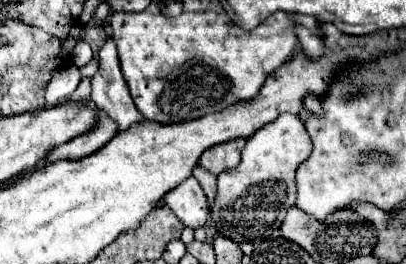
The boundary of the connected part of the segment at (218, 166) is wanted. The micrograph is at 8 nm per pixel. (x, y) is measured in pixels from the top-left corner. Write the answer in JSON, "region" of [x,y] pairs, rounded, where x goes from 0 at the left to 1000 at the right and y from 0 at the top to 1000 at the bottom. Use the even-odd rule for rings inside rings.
{"region":[[[576,527],[547,549],[527,549],[517,564],[507,564],[488,610],[488,625],[527,663],[571,640],[591,617],[591,564],[601,557],[606,527]]]}

